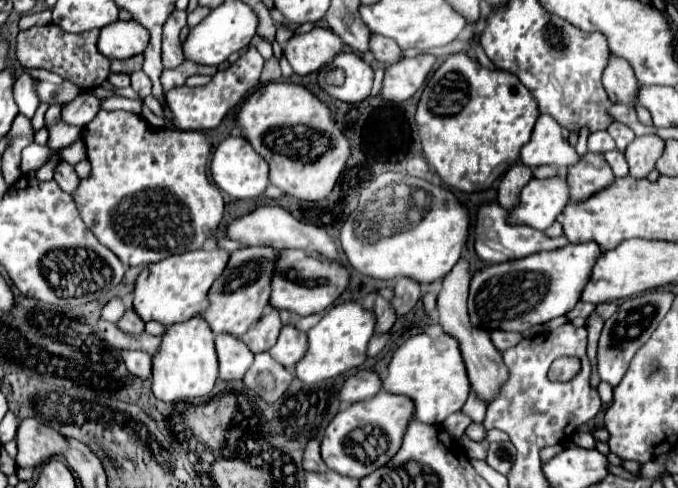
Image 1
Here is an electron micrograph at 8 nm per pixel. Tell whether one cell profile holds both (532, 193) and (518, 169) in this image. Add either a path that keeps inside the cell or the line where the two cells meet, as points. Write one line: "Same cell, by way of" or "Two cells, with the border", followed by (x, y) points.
Two cells, with the border (506, 209), (514, 208), (519, 203), (519, 196), (521, 190), (531, 180), (534, 180), (534, 178)

